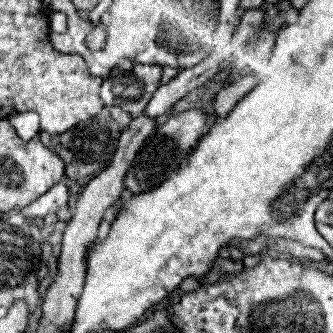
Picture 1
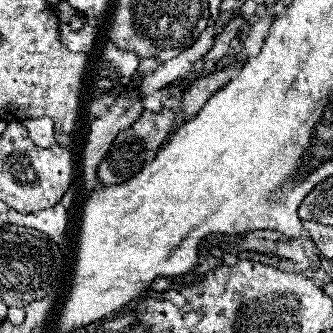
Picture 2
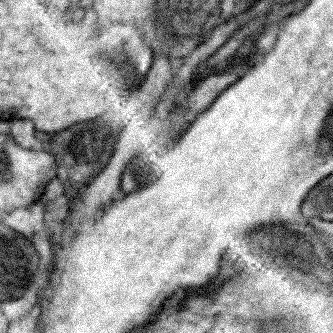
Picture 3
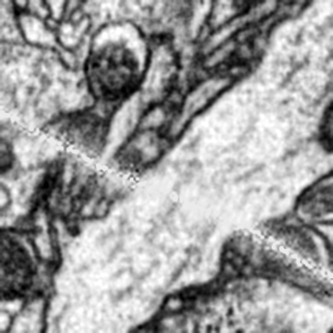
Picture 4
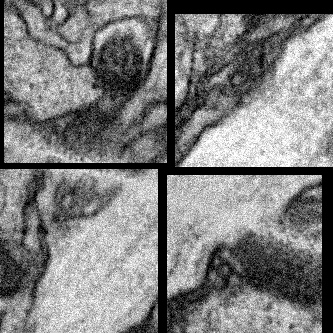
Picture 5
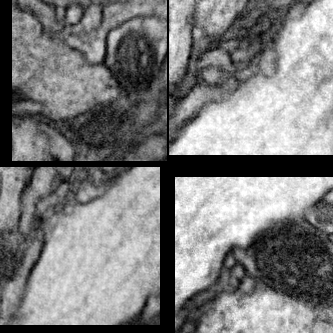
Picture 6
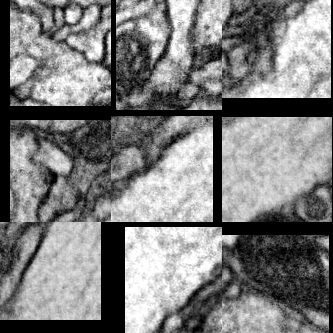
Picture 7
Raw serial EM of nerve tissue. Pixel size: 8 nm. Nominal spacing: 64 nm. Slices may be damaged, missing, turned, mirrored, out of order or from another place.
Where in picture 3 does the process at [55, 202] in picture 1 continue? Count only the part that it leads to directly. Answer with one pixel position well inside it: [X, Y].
[56, 187]

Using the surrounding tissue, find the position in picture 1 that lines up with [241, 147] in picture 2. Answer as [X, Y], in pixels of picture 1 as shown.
[262, 153]

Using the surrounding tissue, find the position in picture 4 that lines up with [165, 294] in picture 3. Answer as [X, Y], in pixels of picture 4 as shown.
[168, 292]

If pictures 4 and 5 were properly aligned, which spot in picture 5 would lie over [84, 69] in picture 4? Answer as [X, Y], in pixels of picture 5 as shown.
[89, 66]

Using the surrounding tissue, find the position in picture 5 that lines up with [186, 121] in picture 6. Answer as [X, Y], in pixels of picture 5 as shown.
[186, 145]

